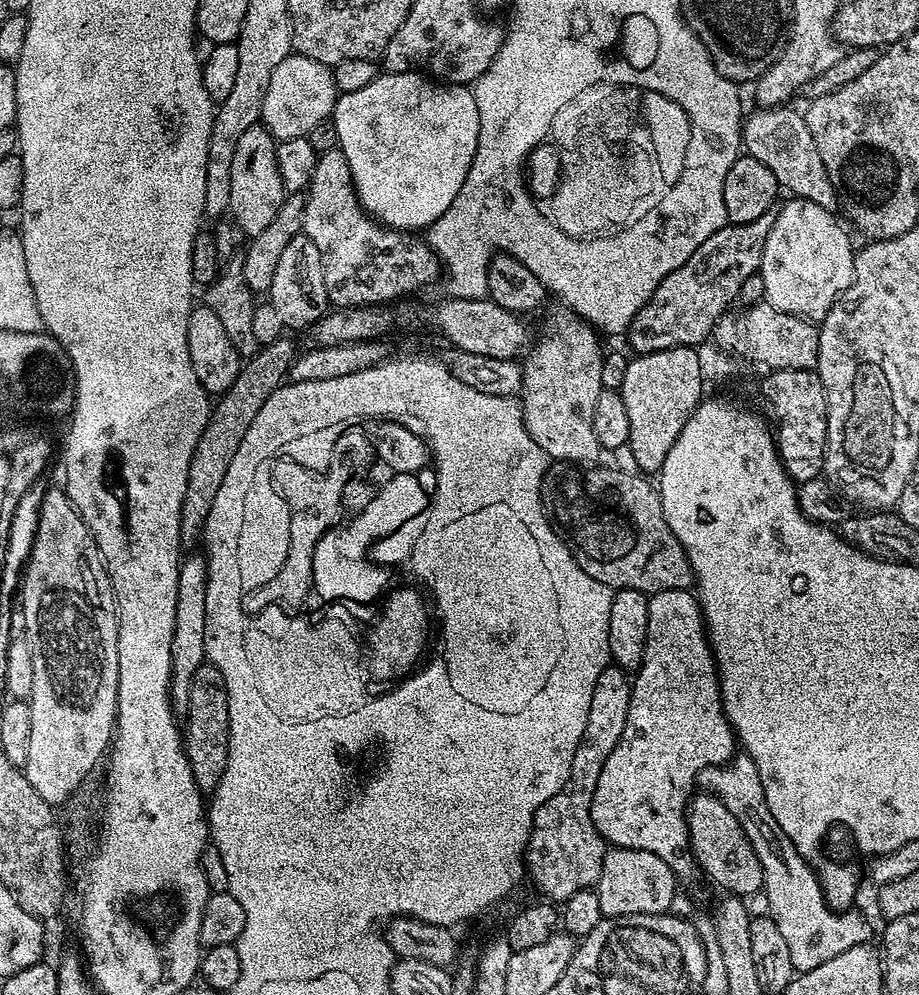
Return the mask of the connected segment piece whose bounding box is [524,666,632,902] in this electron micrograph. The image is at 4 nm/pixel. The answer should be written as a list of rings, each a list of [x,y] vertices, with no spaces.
[[[609,666],[598,674],[594,695],[590,698],[590,712],[586,718],[586,728],[574,752],[574,766],[570,778],[554,798],[550,798],[532,819],[532,833],[528,839],[528,849],[524,852],[526,872],[536,883],[541,897],[552,902],[569,900],[587,888],[595,889],[602,874],[602,858],[606,851],[606,841],[598,834],[592,817],[592,799],[598,786],[598,774],[606,766],[606,758],[614,754],[622,730],[626,730],[626,714],[630,714],[632,680],[622,668]]]

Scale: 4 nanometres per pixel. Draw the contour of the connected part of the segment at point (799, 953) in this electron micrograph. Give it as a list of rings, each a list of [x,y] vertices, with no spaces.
[[[736,754],[723,764],[708,764],[697,774],[696,782],[738,818],[738,826],[742,826],[750,846],[754,846],[760,863],[762,897],[768,903],[767,915],[783,934],[790,949],[790,962],[797,973],[814,970],[814,966],[822,966],[822,962],[830,962],[830,958],[838,958],[838,954],[846,954],[846,950],[873,939],[872,928],[862,913],[837,910],[826,902],[817,869],[798,854],[794,842],[790,842],[790,838],[782,834],[782,826],[774,822],[770,806],[766,806],[762,778],[758,778],[758,766],[754,766],[749,756]]]

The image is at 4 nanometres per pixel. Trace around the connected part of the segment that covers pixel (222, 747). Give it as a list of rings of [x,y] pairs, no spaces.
[[[203,663],[194,670],[194,678],[190,678],[190,694],[188,695],[188,728],[186,724],[186,751],[192,773],[201,793],[208,794],[215,789],[222,778],[224,768],[228,765],[228,695],[226,694],[226,681],[213,664]]]

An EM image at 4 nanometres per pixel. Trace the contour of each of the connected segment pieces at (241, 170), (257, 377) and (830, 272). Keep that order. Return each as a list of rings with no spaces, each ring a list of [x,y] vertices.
[[[257,122],[238,138],[238,150],[234,150],[234,162],[230,165],[230,216],[235,227],[248,238],[262,234],[270,226],[286,195],[282,174],[278,174],[277,143],[268,129]]]
[[[281,338],[263,345],[252,357],[243,361],[238,378],[234,378],[234,386],[226,390],[215,401],[212,414],[208,418],[206,430],[202,430],[202,438],[194,450],[194,458],[190,458],[190,474],[186,482],[186,498],[182,498],[182,514],[180,515],[180,546],[184,550],[192,550],[204,535],[204,523],[210,514],[210,506],[214,506],[214,497],[222,486],[222,478],[226,478],[226,469],[234,454],[238,454],[238,446],[242,446],[242,438],[246,438],[246,430],[250,430],[250,422],[266,406],[266,398],[274,394],[285,383],[284,380],[293,371],[296,360],[296,344],[289,338]]]
[[[788,198],[782,204],[774,226],[770,226],[766,250],[762,250],[758,275],[764,287],[763,303],[779,312],[819,322],[854,278],[854,247],[848,237],[849,229],[844,229],[829,209],[809,200]]]

